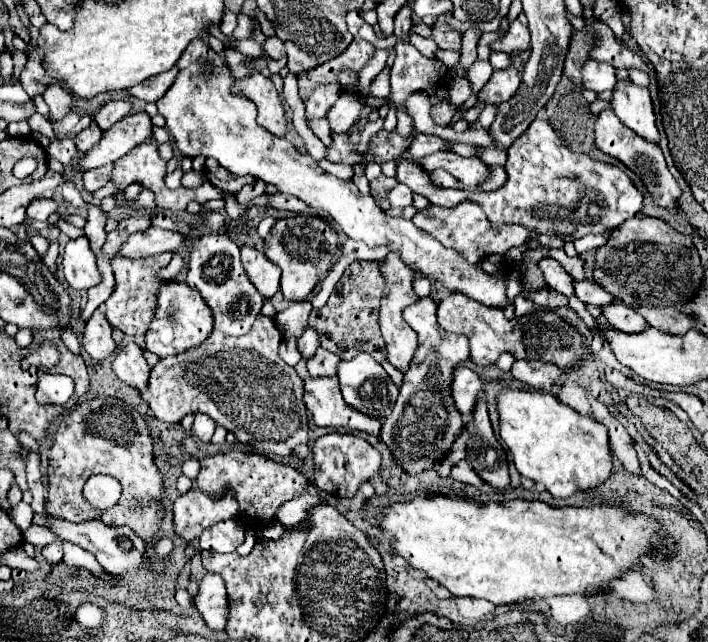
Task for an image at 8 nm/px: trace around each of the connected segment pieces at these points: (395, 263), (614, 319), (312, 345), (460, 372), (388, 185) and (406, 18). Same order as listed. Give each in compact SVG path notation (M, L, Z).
M395 256L387 258L387 262L379 264L381 276L385 278L385 292L381 296L381 310L379 310L379 326L383 332L383 340L387 346L387 360L401 372L407 370L415 350L417 350L417 340L415 340L415 332L411 328L407 328L407 322L401 318L401 312L407 304L411 304L411 300L415 300L415 292L411 288L411 280L415 278L415 274L409 268L403 268L403 264L399 264L399 260L395 260Z
M621 302L601 306L601 312L607 318L607 322L613 328L619 328L621 332L643 332L643 328L647 326L647 322L643 320L641 314L637 314L635 310L623 306Z
M307 326L303 330L303 334L297 338L297 350L307 360L307 356L315 354L315 348L319 348L319 336L317 336L317 332L311 326Z
M457 366L451 378L451 398L465 422L471 420L471 404L475 404L479 392L483 392L483 380L473 370Z
M379 176L379 178L375 178L375 180L371 180L371 194L373 196L377 196L379 198L379 208L383 210L383 212L387 212L391 206L389 206L389 200L387 200L387 192L391 190L391 188L395 188L397 186L397 180L395 178L387 178L387 176Z
M403 6L397 16L395 16L395 36L397 36L397 44L395 44L395 52L397 52L397 58L395 58L395 64L391 68L391 102L395 104L397 108L397 132L399 136L403 138L411 138L413 134L413 118L407 114L405 110L405 100L417 92L417 90L431 90L431 88L437 88L439 80L447 74L447 66L441 62L441 60L431 60L431 58L425 58L421 52L417 52L417 48L413 48L409 44L409 30L411 30L411 6Z

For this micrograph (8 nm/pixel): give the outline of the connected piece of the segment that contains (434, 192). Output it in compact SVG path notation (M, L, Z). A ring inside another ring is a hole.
M535 120L523 136L519 136L509 148L509 158L505 162L507 182L495 192L475 192L449 188L439 190L431 188L427 172L419 168L413 160L405 160L397 166L397 180L407 184L413 192L425 196L433 206L439 208L455 208L457 204L469 200L483 206L489 222L501 224L521 224L525 228L539 230L541 234L563 236L563 242L573 242L587 234L599 234L605 230L615 230L627 218L633 218L643 208L643 194L633 186L629 176L617 166L603 164L593 160L587 154L571 152L559 144L559 136L547 120ZM591 190L589 200L589 218L591 220L575 220L575 208L579 208L581 198Z

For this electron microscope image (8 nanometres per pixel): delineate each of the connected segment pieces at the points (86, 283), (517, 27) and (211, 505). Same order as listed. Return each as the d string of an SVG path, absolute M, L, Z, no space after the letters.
M85 236L69 240L63 256L63 272L65 280L75 290L89 290L101 282L101 272L95 264L95 254L89 248L89 240Z
M513 20L507 36L495 40L491 44L491 50L499 50L499 52L529 50L529 28L525 24L521 24L519 20Z
M191 488L173 502L175 532L191 542L193 538L199 538L205 528L223 520L239 518L239 512L241 508L239 502L233 498L233 492L227 492L219 500L211 498L199 488Z

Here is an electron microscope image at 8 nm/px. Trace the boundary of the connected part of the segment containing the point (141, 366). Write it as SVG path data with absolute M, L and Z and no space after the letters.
M129 342L115 354L115 358L111 362L111 370L115 372L115 376L121 382L125 382L137 390L147 388L147 376L149 376L151 366L143 358L143 350L135 342Z

